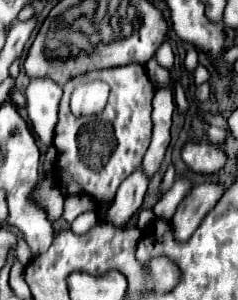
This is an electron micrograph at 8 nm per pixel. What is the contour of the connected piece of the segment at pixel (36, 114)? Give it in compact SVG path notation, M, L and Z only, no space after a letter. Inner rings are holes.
M31 79L25 91L27 113L33 131L37 133L43 145L51 145L51 135L57 123L61 95L63 95L63 87L51 79Z

